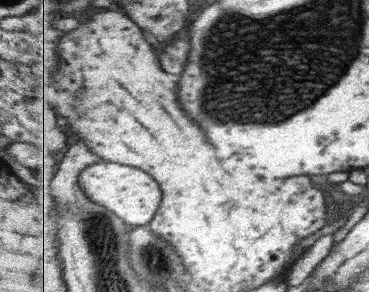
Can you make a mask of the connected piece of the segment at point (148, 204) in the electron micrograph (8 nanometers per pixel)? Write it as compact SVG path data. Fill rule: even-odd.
M113 162L95 164L93 168L87 168L81 176L80 185L87 190L85 193L89 194L95 202L107 206L109 211L133 226L149 224L155 218L155 214L161 206L161 200L163 200L163 190L153 176L149 176L147 172L143 172L139 168L113 164Z

